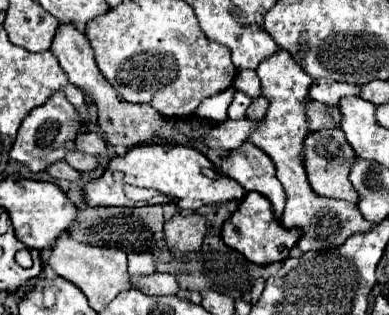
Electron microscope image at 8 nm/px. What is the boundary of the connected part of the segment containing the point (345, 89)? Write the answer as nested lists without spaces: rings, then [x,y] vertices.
[[[314,80],[314,86],[310,86],[310,98],[330,104],[330,106],[338,106],[340,98],[344,96],[354,96],[358,94],[358,86],[352,84],[344,84],[344,82],[334,82],[334,80]]]

